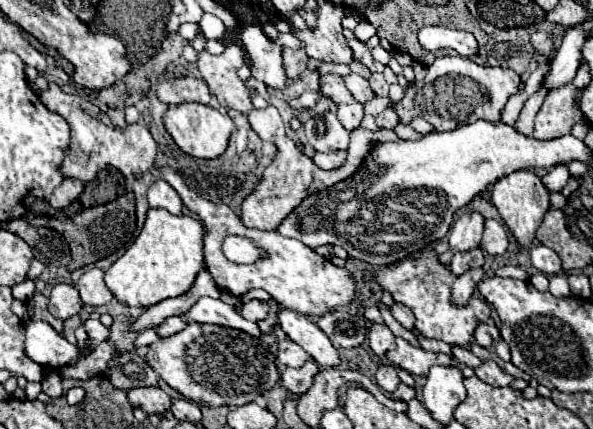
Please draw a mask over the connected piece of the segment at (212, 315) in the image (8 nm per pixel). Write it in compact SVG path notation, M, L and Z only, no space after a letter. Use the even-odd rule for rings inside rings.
M201 297L191 309L189 309L189 319L197 321L197 323L215 323L215 325L223 325L223 327L233 327L233 329L241 329L247 331L253 337L259 337L261 331L257 327L257 323L243 319L231 305L223 303L221 299L209 299L209 297Z

